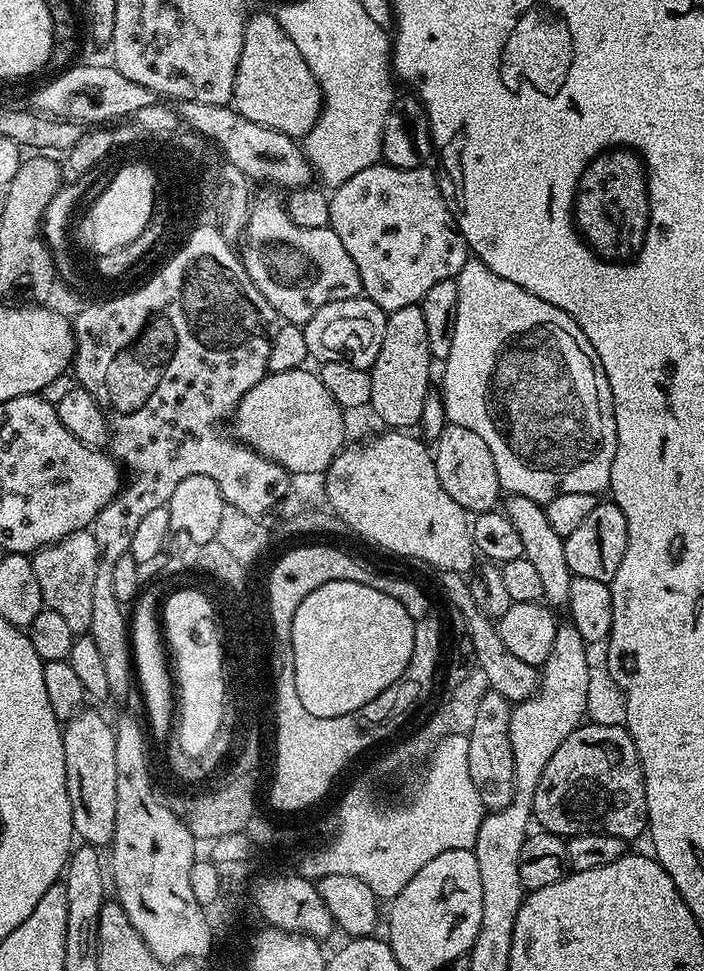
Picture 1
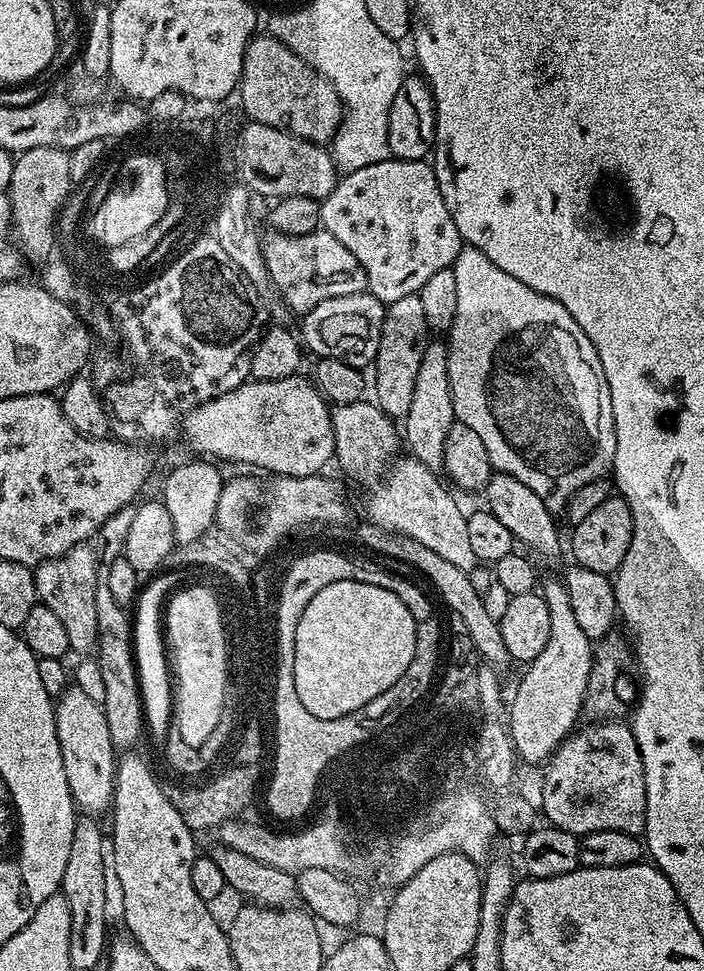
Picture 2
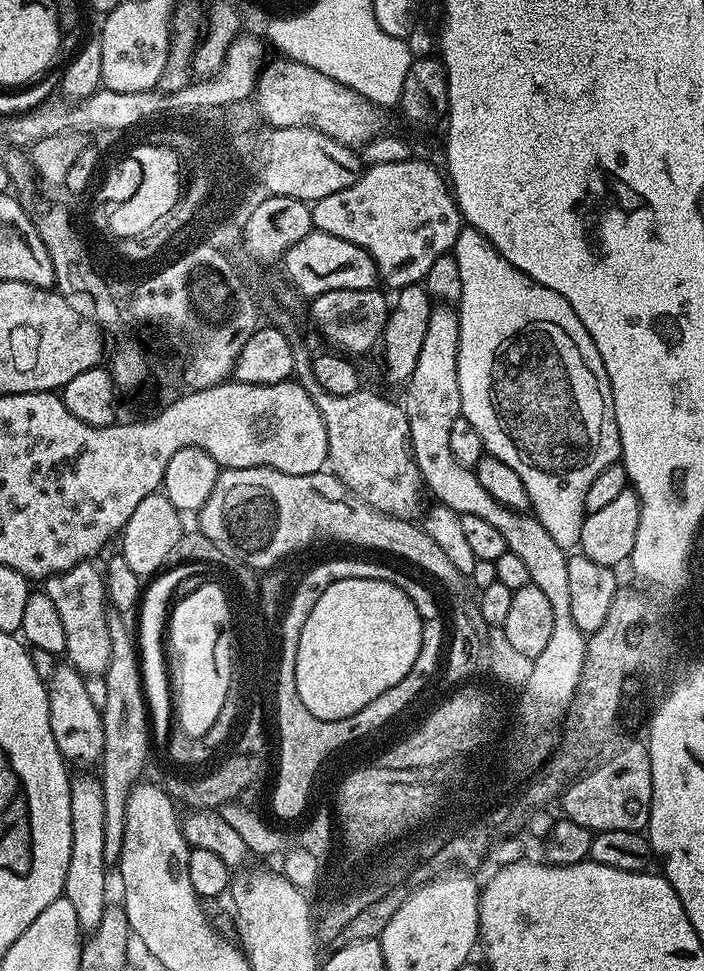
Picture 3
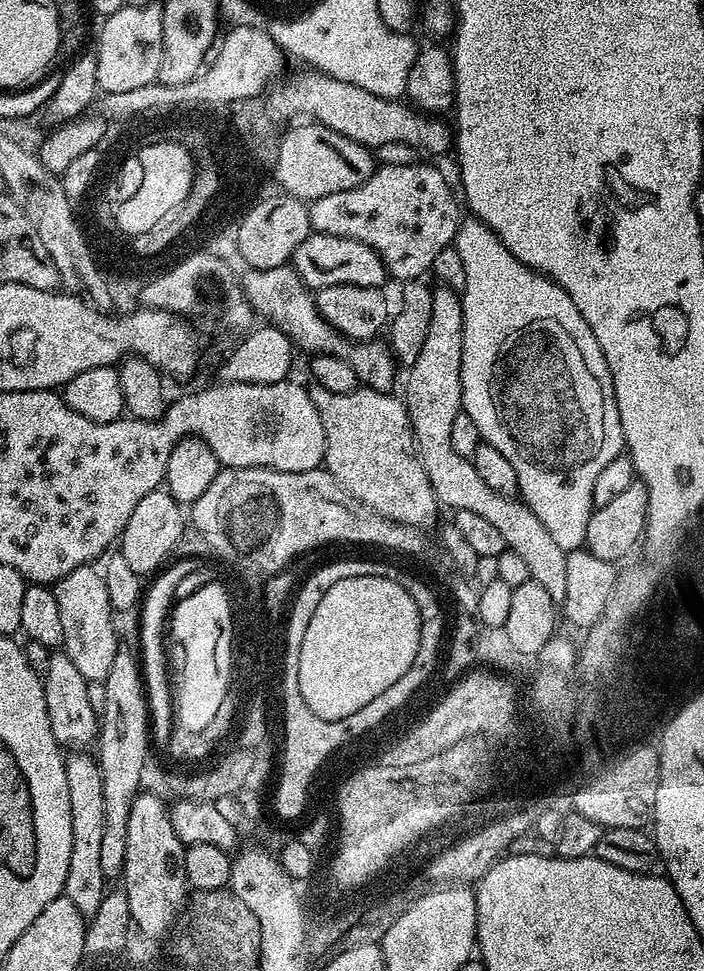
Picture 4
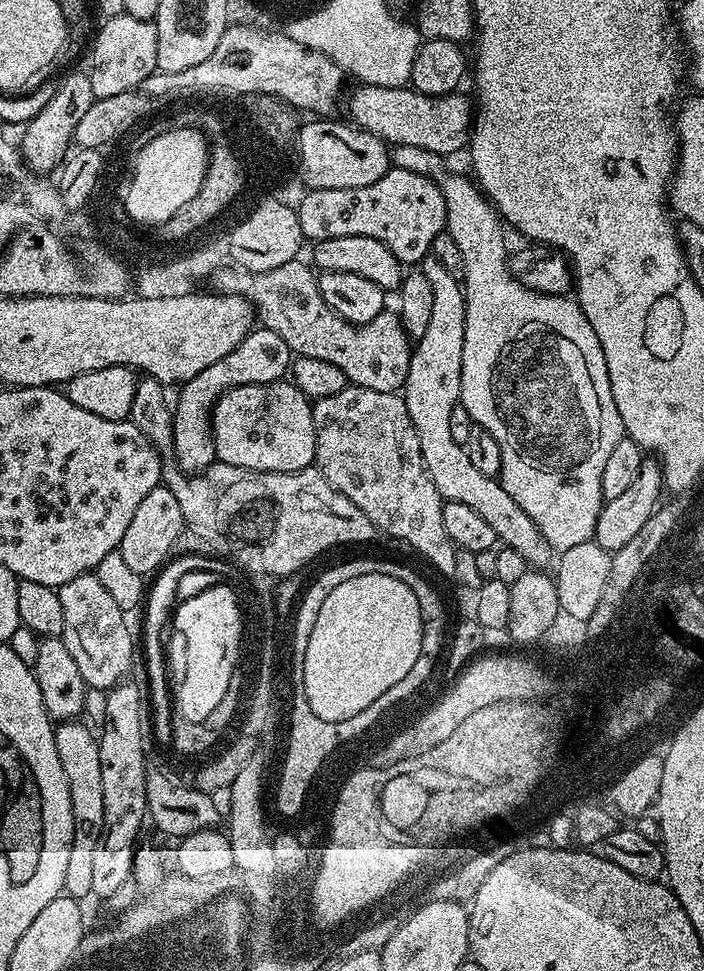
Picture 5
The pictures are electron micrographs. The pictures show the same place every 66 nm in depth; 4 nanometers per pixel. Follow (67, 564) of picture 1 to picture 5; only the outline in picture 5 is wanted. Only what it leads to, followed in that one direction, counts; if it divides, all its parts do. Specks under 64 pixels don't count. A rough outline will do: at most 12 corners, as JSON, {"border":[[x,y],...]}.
{"border":[[92,572],[58,590],[88,688],[115,688],[138,644]]}

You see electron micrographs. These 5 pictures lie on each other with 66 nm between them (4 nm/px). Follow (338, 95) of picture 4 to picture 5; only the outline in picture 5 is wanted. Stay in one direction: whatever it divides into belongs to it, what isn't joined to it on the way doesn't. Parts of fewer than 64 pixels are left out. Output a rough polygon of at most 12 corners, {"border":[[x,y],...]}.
{"border":[[357,87],[351,123],[392,146],[442,158],[469,143],[459,91]]}

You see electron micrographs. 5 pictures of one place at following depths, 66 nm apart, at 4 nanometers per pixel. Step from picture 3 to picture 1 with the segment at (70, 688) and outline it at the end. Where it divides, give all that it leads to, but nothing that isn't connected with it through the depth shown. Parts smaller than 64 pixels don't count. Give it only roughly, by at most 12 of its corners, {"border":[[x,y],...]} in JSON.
{"border":[[81,710],[62,728],[70,828],[111,845],[116,729]]}

